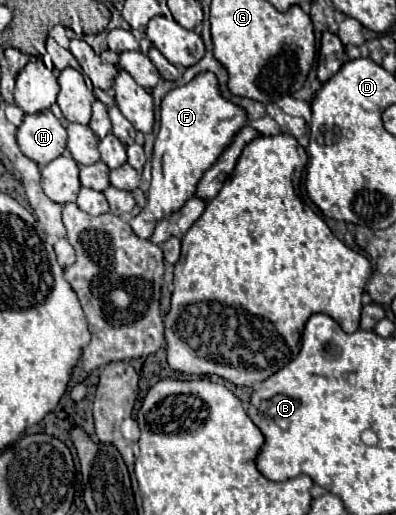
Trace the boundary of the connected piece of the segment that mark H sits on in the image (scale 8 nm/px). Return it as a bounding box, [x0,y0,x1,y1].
[16,110,66,166]

